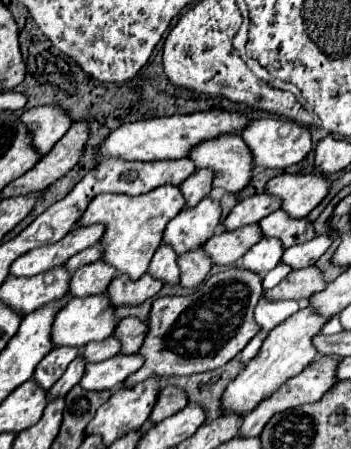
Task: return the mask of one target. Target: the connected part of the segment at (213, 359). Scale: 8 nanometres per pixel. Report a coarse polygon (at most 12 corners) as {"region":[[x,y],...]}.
{"region":[[210,276],[160,296],[140,348],[150,376],[224,366],[260,332],[262,278]]}

